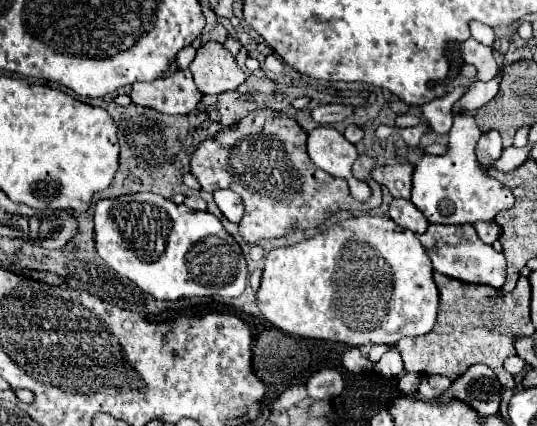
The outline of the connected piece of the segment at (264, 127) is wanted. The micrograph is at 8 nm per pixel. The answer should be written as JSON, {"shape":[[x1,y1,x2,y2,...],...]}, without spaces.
{"shape":[[270,108,256,110,256,112,240,118,238,122,234,122,230,128,220,130,216,136,206,138,204,142,200,142,196,146,196,152,192,154,192,160,190,160,190,172,198,178,204,192,214,192,218,188,230,188,236,194,240,194,240,198,244,202,240,236,250,244,258,244,260,240,280,238,280,236,286,236,296,230,318,228,332,214,342,212,342,210,368,212,372,208,378,208,382,204,382,186,378,182,374,182,370,176,374,166,376,166,376,160,372,156,358,156,358,160,354,162,352,176,368,182,372,188,372,198,368,202,356,202,350,196,348,184,344,178,334,178,312,164,312,160,306,154,306,130,294,118,288,118,286,114,280,114]]}

